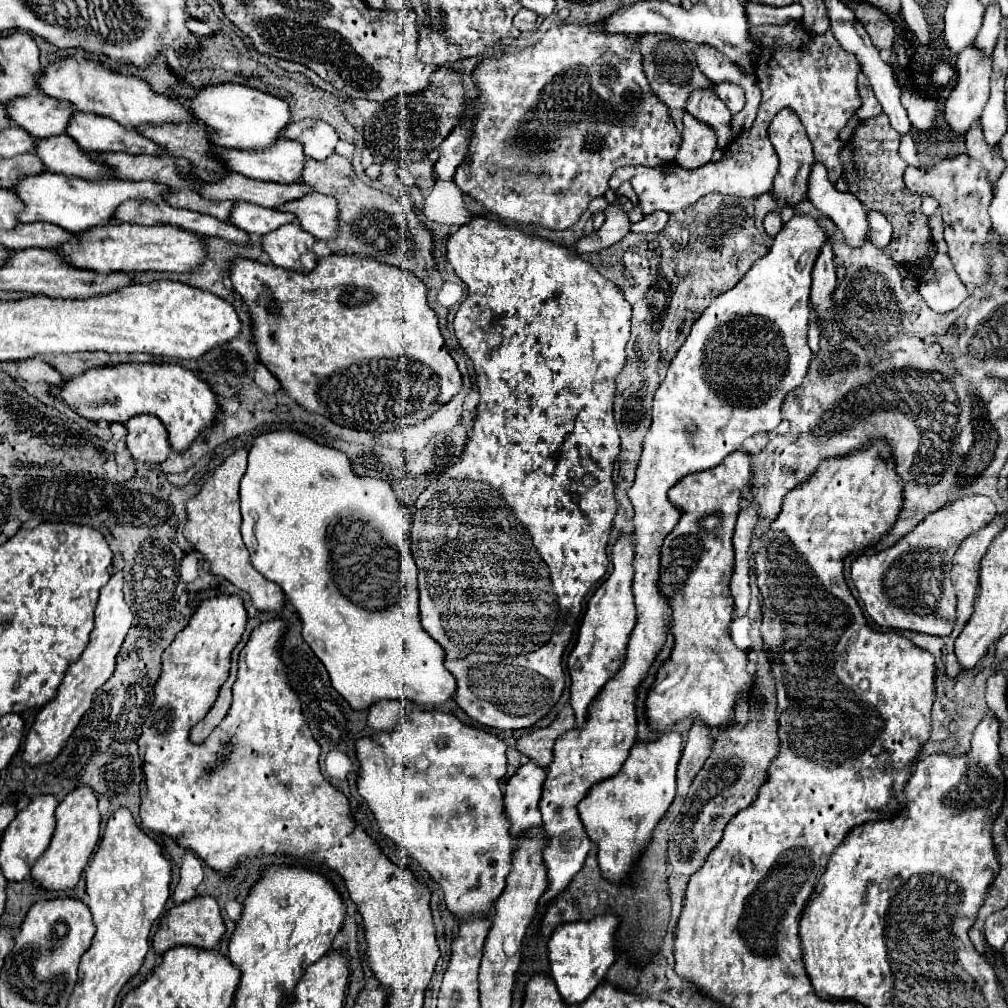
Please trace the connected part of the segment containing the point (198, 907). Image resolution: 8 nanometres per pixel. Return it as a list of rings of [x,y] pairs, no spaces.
[[[199,895],[189,901],[183,901],[181,905],[175,905],[161,917],[159,929],[153,937],[153,947],[157,953],[165,953],[167,949],[177,945],[195,945],[201,949],[213,949],[223,933],[225,933],[225,925],[217,901],[211,895]]]

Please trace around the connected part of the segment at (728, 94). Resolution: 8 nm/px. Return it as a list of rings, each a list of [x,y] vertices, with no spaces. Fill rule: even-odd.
[[[717,83],[717,85],[713,85],[713,89],[715,89],[715,95],[731,109],[731,113],[737,113],[737,111],[743,109],[745,93],[739,85],[735,85],[735,83]]]

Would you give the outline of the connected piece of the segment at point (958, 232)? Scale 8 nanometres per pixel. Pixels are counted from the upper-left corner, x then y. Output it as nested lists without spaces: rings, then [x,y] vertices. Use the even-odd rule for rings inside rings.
[[[959,155],[941,161],[929,171],[907,167],[905,185],[911,193],[931,195],[939,201],[945,223],[945,241],[949,245],[949,257],[955,265],[955,271],[989,271],[985,243],[991,233],[991,219],[987,209],[993,201],[993,185],[987,181],[987,171],[969,155]]]

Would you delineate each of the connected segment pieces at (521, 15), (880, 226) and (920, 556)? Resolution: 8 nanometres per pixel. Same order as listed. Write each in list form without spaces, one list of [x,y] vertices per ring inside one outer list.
[[[521,9],[517,15],[515,15],[515,27],[519,31],[533,31],[537,27],[537,15],[529,9]]]
[[[877,211],[867,213],[867,221],[869,221],[869,227],[871,227],[869,241],[873,245],[877,245],[879,249],[885,249],[889,245],[889,241],[891,241],[891,235],[893,235],[891,225],[887,225],[887,219]]]
[[[971,495],[927,515],[911,533],[881,553],[863,553],[851,563],[851,579],[869,617],[887,629],[907,629],[947,637],[957,619],[957,597],[951,583],[951,561],[963,539],[983,529],[997,511],[989,497]]]

